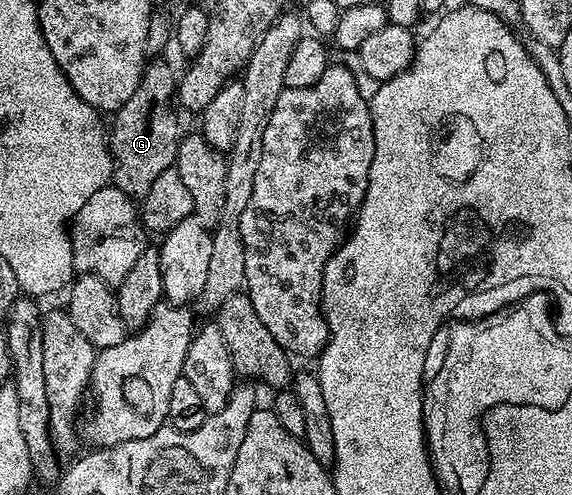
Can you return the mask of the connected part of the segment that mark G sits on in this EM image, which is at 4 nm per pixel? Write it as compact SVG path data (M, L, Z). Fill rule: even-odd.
M164 60L147 61L143 67L140 85L136 88L131 98L124 102L124 106L113 113L112 126L108 130L108 143L110 154L114 159L113 185L122 193L128 194L133 200L141 200L148 194L149 187L164 170L173 167L177 163L178 142L182 137L180 124L172 110L174 107L172 97L177 91L177 77L171 66Z

